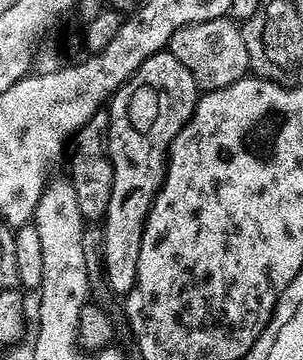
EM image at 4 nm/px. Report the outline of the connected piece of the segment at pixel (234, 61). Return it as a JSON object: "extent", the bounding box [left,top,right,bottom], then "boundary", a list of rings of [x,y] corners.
{"extent":[167,16,250,92],"boundary":[[[229,16],[212,18],[211,20],[203,20],[202,22],[193,22],[190,26],[179,28],[171,36],[167,50],[168,53],[175,56],[175,60],[179,60],[179,64],[183,64],[183,68],[187,68],[187,72],[191,72],[198,91],[201,92],[227,88],[231,84],[235,84],[235,80],[246,77],[250,73],[247,44],[243,44],[241,26]]]}

